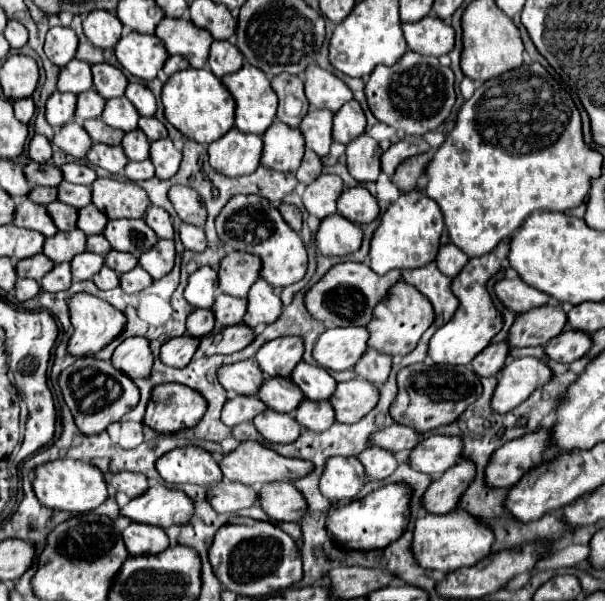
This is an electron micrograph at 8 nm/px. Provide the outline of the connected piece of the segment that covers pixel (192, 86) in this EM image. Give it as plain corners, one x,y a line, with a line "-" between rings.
187,68
169,76
169,80
163,86
161,102
165,108
165,118
183,136
199,144
209,144
233,128
235,102
231,102
231,94
227,94
227,88
223,86
223,82
207,68
201,68
201,70

